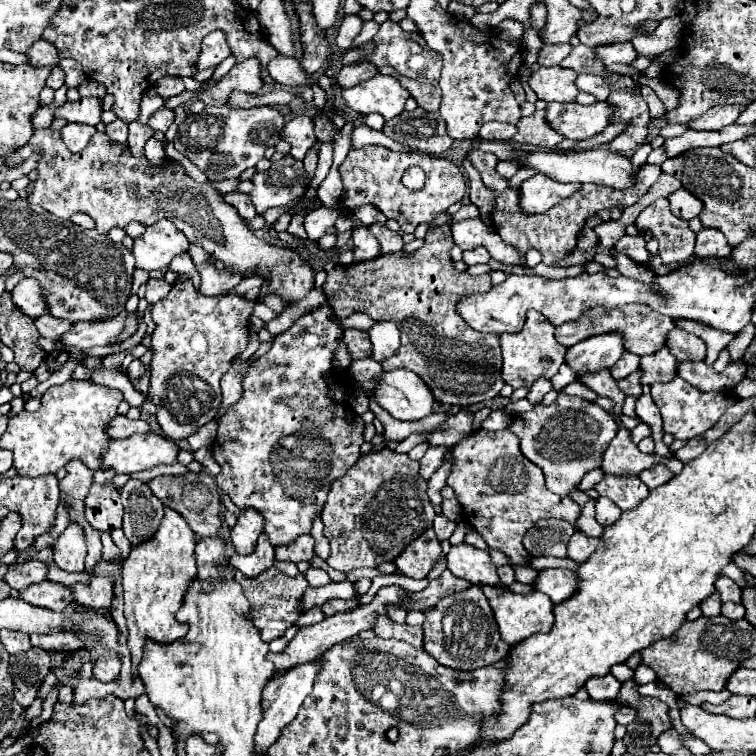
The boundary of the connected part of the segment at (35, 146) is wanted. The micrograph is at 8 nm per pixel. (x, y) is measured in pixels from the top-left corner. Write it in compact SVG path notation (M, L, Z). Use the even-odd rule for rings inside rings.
M36 130L30 144L26 146L28 156L36 150L42 152L42 160L38 164L38 180L34 184L34 190L28 194L28 204L38 204L46 212L58 216L58 218L70 218L76 212L88 214L96 222L96 230L100 234L108 234L110 228L126 228L130 220L136 220L144 226L154 224L156 220L172 220L180 232L186 234L186 238L192 244L200 244L212 258L220 260L224 266L228 266L234 272L240 272L246 276L248 270L256 270L256 274L266 278L266 286L270 292L282 296L288 304L304 298L314 288L314 272L308 262L304 262L296 250L290 248L278 248L270 246L266 240L254 236L254 232L248 228L244 220L240 220L238 212L224 202L224 198L210 186L200 184L192 180L182 164L170 164L162 168L152 168L148 158L134 158L126 144L110 144L104 132L98 132L94 136L94 144L88 144L82 152L68 152L66 144L60 140L60 134L54 130Z

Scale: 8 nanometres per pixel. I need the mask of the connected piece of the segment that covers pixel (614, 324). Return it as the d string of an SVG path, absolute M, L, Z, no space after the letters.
M626 304L624 308L592 308L592 312L586 312L584 316L580 316L580 320L572 320L568 324L562 324L560 328L556 328L554 336L562 346L572 346L580 340L586 340L590 336L598 336L598 334L608 334L608 332L616 332L622 336L624 340L624 350L636 354L636 356L644 356L644 354L654 354L660 350L660 346L664 346L666 342L666 334L674 328L672 318L662 316L658 312L654 312L648 306L640 306L640 304Z

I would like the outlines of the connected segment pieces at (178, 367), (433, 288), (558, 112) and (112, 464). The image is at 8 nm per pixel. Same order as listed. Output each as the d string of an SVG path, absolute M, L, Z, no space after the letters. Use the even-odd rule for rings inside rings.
M184 280L180 284L174 284L168 296L164 300L156 302L152 306L152 320L156 324L152 332L152 378L150 378L150 390L148 396L156 404L156 420L164 434L178 442L188 438L190 434L196 434L200 426L214 420L220 404L222 404L222 392L220 392L220 378L230 370L232 360L236 360L248 344L248 318L254 310L254 300L248 300L246 296L228 294L228 296L204 296L200 294L190 280Z
M432 226L424 238L424 246L412 254L396 252L378 256L350 266L336 266L328 272L324 294L338 318L364 312L372 320L392 320L400 328L400 346L394 356L382 362L384 370L408 368L416 372L446 406L472 406L498 396L504 382L500 378L502 350L498 336L474 332L456 312L460 296L444 292L444 288L470 288L466 294L488 292L490 276L470 276L458 272L450 256L450 226Z
M596 102L592 106L570 104L548 104L546 116L552 130L560 132L568 140L586 140L600 134L608 126L612 108L606 102Z
M148 432L124 440L110 440L108 452L100 456L100 470L114 470L116 474L132 474L154 468L158 464L176 464L178 448L174 442Z

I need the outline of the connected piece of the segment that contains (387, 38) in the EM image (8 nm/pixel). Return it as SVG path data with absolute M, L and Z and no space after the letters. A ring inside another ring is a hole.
M386 20L380 26L372 42L374 42L374 52L358 62L370 62L377 67L379 73L394 76L418 102L420 108L424 108L426 112L438 112L442 98L439 87L443 65L441 55L431 50L419 33L405 32L392 20Z

